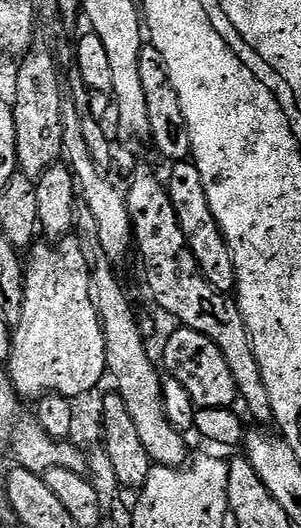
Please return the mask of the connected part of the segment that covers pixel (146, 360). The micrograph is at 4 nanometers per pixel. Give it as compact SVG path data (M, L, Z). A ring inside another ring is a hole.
M100 259L100 262L91 266L93 275L92 279L92 300L96 303L96 310L100 316L100 322L104 328L104 338L106 339L106 363L108 364L107 372L110 377L116 380L114 385L115 392L120 394L122 402L126 405L127 414L130 415L134 426L138 431L142 444L146 447L146 455L152 463L156 465L171 465L180 467L189 460L188 445L185 434L180 433L174 426L168 424L164 417L164 400L162 399L162 373L152 362L152 357L148 354L148 349L144 346L146 335L140 329L141 318L136 317L136 309L132 306L130 298L124 294L124 285L116 278L113 262L107 259Z

